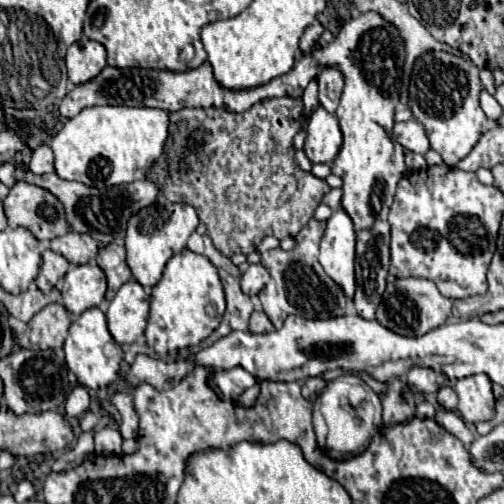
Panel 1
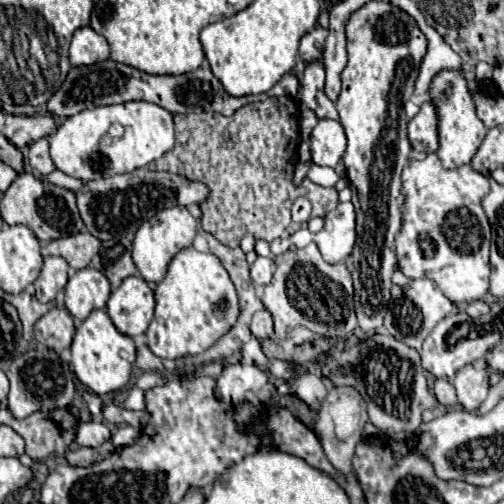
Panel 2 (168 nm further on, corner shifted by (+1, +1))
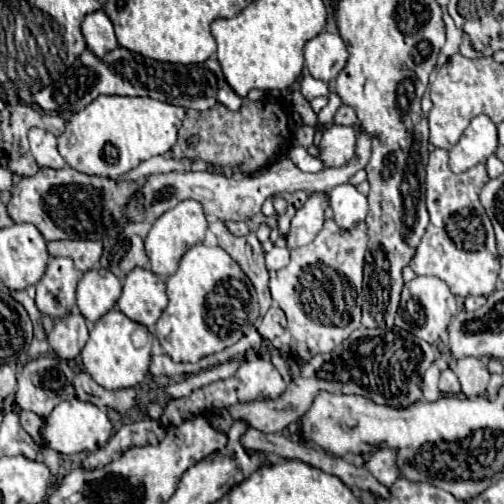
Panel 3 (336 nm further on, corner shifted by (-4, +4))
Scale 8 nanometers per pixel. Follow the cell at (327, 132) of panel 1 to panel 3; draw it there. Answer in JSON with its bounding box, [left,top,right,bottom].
[319,124,357,168]

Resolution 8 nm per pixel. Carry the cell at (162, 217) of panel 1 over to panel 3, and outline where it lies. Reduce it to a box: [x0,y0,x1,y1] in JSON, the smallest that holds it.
[145,200,207,278]

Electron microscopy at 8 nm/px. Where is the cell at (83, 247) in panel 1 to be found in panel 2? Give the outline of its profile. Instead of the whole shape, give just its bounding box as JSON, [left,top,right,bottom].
[42,233,102,269]

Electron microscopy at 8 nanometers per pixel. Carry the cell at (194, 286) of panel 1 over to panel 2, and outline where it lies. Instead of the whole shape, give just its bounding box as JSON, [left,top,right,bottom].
[146,247,240,359]

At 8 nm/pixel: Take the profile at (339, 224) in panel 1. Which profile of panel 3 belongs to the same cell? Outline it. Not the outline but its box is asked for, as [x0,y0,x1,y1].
[329,184,369,228]

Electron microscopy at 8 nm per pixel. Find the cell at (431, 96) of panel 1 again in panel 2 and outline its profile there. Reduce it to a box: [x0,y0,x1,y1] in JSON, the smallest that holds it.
[428,69,486,169]

